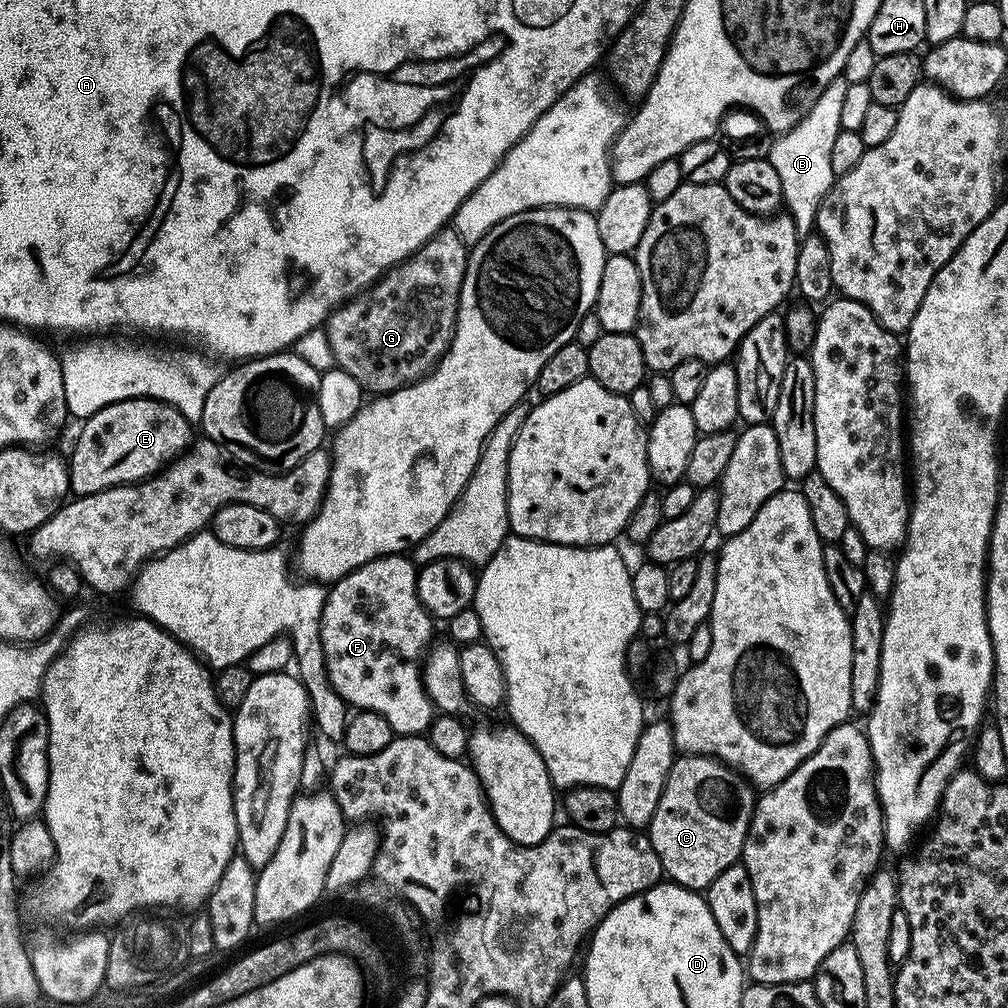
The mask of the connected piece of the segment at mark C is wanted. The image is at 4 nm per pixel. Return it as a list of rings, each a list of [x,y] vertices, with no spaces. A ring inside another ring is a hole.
[[[677,755],[666,778],[662,798],[658,798],[658,810],[654,810],[654,818],[646,829],[648,840],[654,846],[660,867],[669,881],[684,888],[707,890],[710,882],[714,882],[726,866],[737,863],[743,857],[752,812],[756,809],[757,797],[752,796],[752,792],[754,788],[749,781],[711,756]]]

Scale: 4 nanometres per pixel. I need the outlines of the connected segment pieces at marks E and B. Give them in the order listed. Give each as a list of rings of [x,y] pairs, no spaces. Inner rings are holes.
[[[148,397],[114,402],[83,421],[80,437],[72,448],[72,460],[68,464],[69,491],[75,496],[89,496],[103,492],[118,484],[134,484],[155,475],[173,455],[183,453],[191,443],[191,423],[171,405]]]
[[[842,74],[836,76],[807,115],[769,145],[768,159],[782,182],[785,209],[795,222],[796,233],[800,236],[807,235],[815,227],[817,211],[836,181],[830,166],[830,151],[842,130],[843,99],[846,98],[848,86]]]

